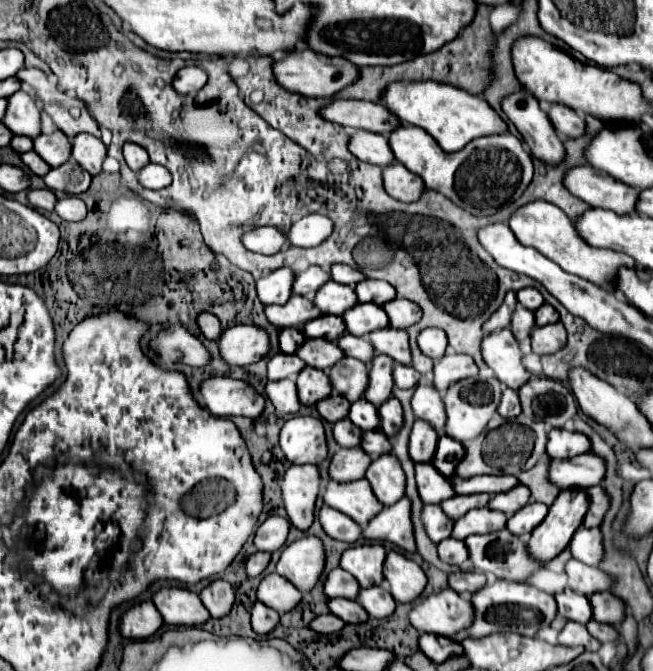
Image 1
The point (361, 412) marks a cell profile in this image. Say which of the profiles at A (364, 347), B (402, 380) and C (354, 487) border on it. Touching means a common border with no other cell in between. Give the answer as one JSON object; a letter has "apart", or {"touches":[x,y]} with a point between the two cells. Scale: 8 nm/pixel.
{"A":"apart","B":"apart","C":"apart"}

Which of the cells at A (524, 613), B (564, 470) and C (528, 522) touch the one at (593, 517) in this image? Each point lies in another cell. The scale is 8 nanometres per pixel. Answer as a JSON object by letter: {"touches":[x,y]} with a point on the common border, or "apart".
{"A":"apart","B":{"touches":[592,485]},"C":"apart"}

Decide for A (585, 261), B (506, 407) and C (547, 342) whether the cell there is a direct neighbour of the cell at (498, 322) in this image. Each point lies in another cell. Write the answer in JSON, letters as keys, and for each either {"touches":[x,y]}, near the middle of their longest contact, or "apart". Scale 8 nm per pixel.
{"A":"apart","B":"apart","C":"apart"}

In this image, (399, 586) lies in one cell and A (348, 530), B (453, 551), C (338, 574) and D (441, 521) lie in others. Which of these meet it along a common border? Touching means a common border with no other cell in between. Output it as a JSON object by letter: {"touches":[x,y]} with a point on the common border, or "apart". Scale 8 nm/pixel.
{"A":"apart","B":"apart","C":"apart","D":"apart"}

